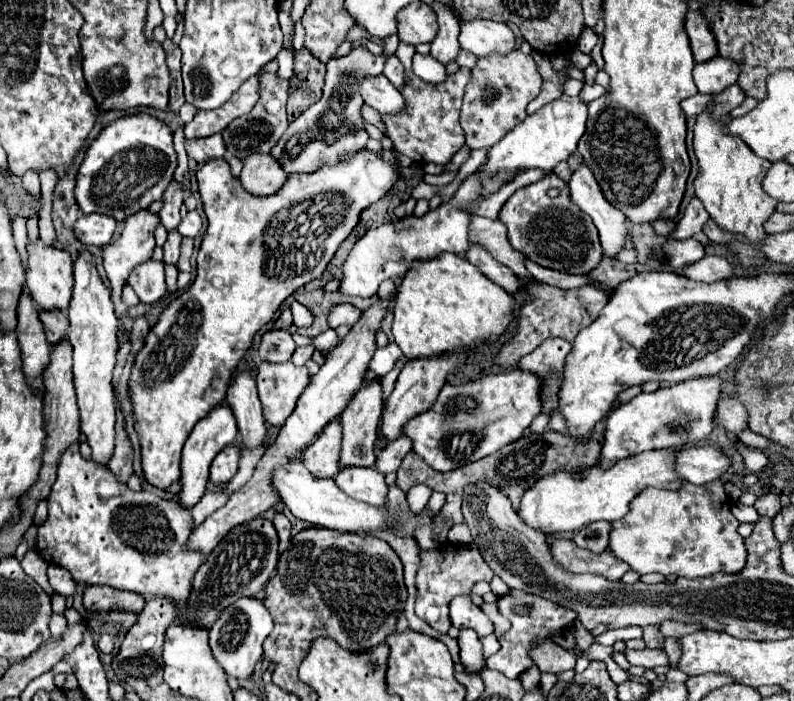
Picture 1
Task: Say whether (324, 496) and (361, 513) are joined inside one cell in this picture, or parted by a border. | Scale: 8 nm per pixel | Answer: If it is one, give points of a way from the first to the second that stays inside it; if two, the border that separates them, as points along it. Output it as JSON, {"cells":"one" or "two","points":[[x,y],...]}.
{"cells":"one","points":[[341,506]]}

